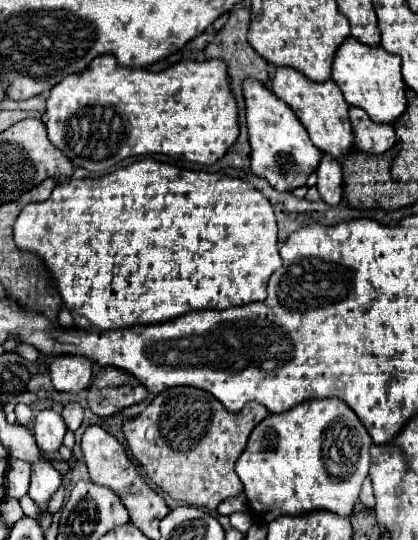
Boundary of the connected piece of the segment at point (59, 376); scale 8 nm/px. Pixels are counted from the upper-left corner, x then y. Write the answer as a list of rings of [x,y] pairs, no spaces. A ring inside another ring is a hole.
[[[60,355],[50,363],[50,377],[58,391],[78,393],[92,381],[92,361],[84,355]]]

